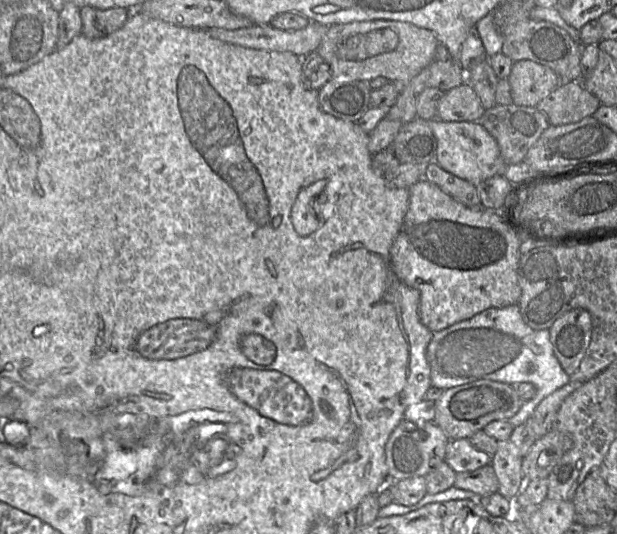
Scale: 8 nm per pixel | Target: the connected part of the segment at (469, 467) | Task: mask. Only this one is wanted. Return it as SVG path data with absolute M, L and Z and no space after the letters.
M468 439L449 440L444 460L456 473L475 471L492 461L492 456L479 451Z

